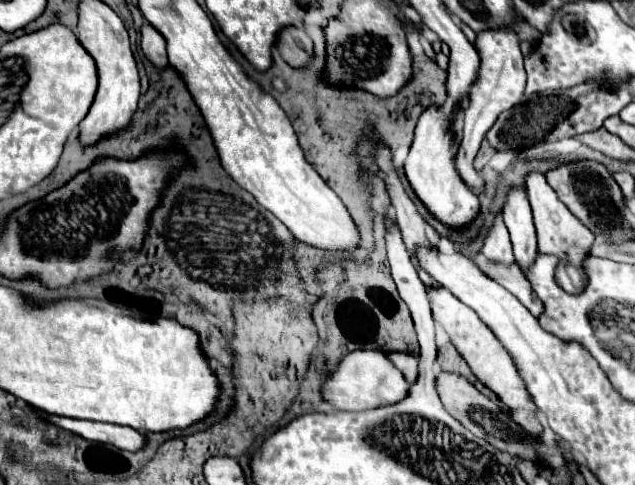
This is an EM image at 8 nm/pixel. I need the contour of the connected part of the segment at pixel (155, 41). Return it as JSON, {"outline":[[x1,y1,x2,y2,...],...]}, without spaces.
{"outline":[[147,21,141,27,141,49,145,57,159,69,167,67,167,49,165,49,165,39,159,31,155,31]]}

